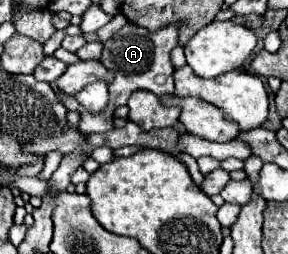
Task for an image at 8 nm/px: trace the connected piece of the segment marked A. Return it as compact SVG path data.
M126 23L116 35L112 35L112 39L108 39L104 43L104 51L102 51L100 59L104 61L104 65L108 69L114 71L114 81L108 85L110 99L108 99L108 105L100 113L90 113L88 109L82 109L82 105L78 105L76 101L72 101L72 99L68 101L68 109L74 109L80 113L80 123L78 123L80 133L90 135L90 133L110 131L112 119L114 119L114 109L120 105L126 105L132 91L146 89L158 97L172 95L172 91L174 91L174 81L172 81L174 67L170 63L170 51L178 45L176 35L178 35L176 25L158 29L156 33L148 33L148 29L144 29L144 27L136 27L136 25Z

